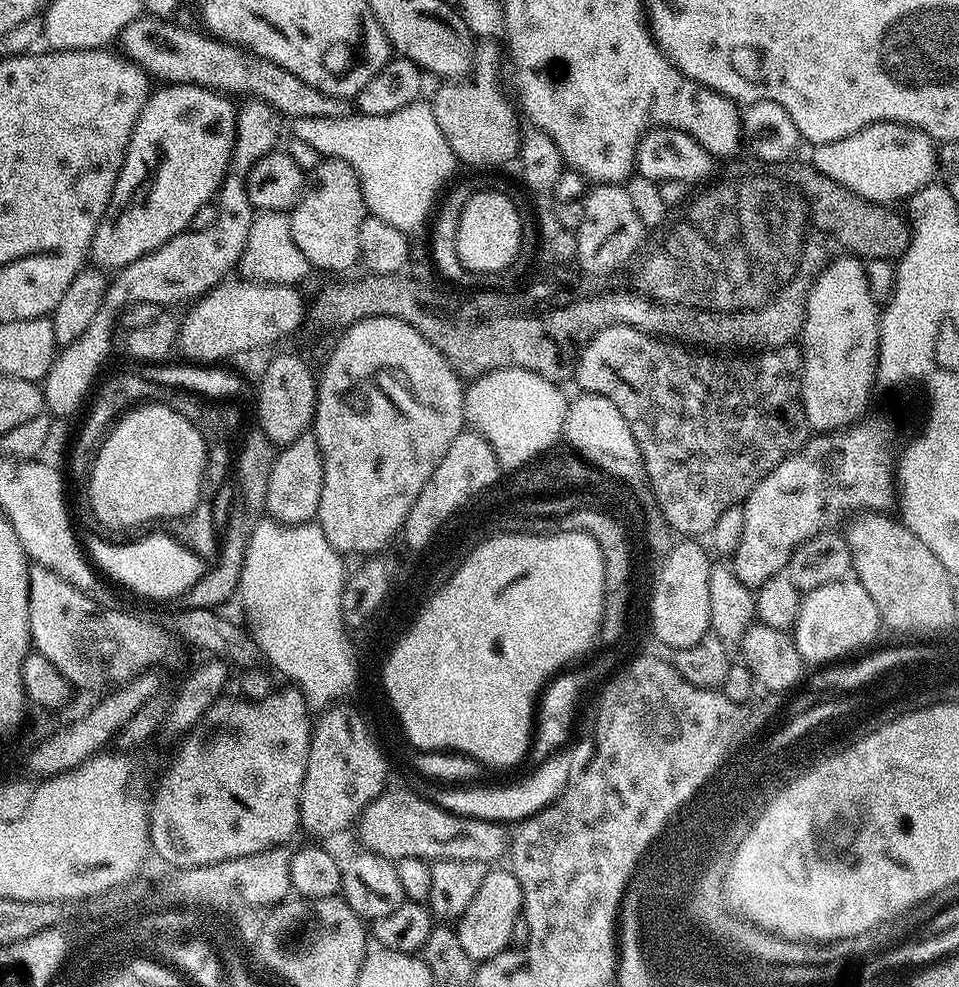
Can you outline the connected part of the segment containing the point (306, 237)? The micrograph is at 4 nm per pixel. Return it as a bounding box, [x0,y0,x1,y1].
[290,158,366,272]

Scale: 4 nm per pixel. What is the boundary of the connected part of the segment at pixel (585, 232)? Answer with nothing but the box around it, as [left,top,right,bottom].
[574,184,646,278]

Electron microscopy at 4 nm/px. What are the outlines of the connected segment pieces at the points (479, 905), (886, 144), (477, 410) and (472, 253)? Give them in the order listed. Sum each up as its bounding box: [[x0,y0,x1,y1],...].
[[454,867,523,962],[811,123,938,206],[464,368,568,473],[458,192,524,276]]

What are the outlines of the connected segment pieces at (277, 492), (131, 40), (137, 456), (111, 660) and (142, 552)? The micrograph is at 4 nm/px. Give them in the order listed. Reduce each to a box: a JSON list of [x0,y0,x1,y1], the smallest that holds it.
[[266,431,324,524],[118,14,350,121],[88,402,210,530],[28,567,169,694],[82,532,206,600]]

